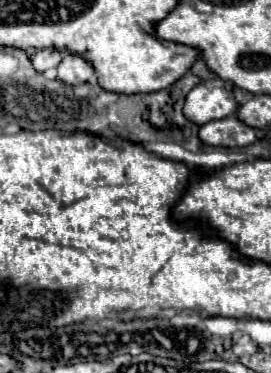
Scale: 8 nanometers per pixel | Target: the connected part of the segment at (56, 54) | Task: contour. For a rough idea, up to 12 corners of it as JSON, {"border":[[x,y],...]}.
{"border":[[56,49],[36,51],[32,65],[36,71],[58,67],[62,55]]}

